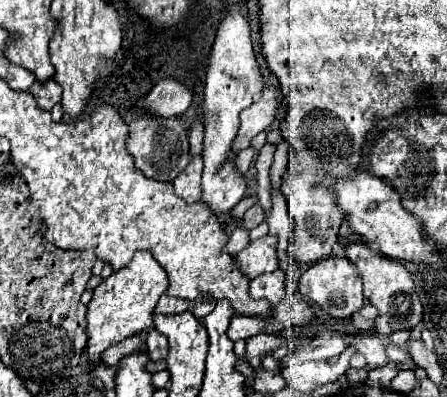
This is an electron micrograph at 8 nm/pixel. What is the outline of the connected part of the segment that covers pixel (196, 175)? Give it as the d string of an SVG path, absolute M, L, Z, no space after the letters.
M195 156L185 172L181 172L173 180L175 194L181 196L185 202L195 202L201 198L201 172L203 172L203 158Z

